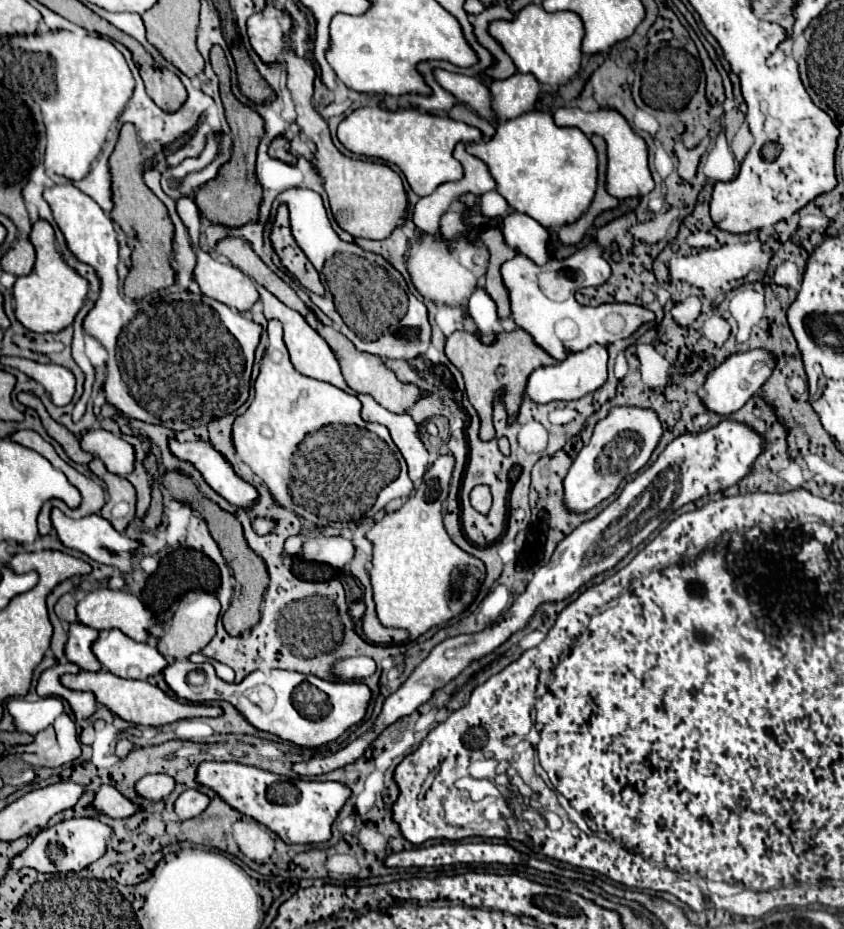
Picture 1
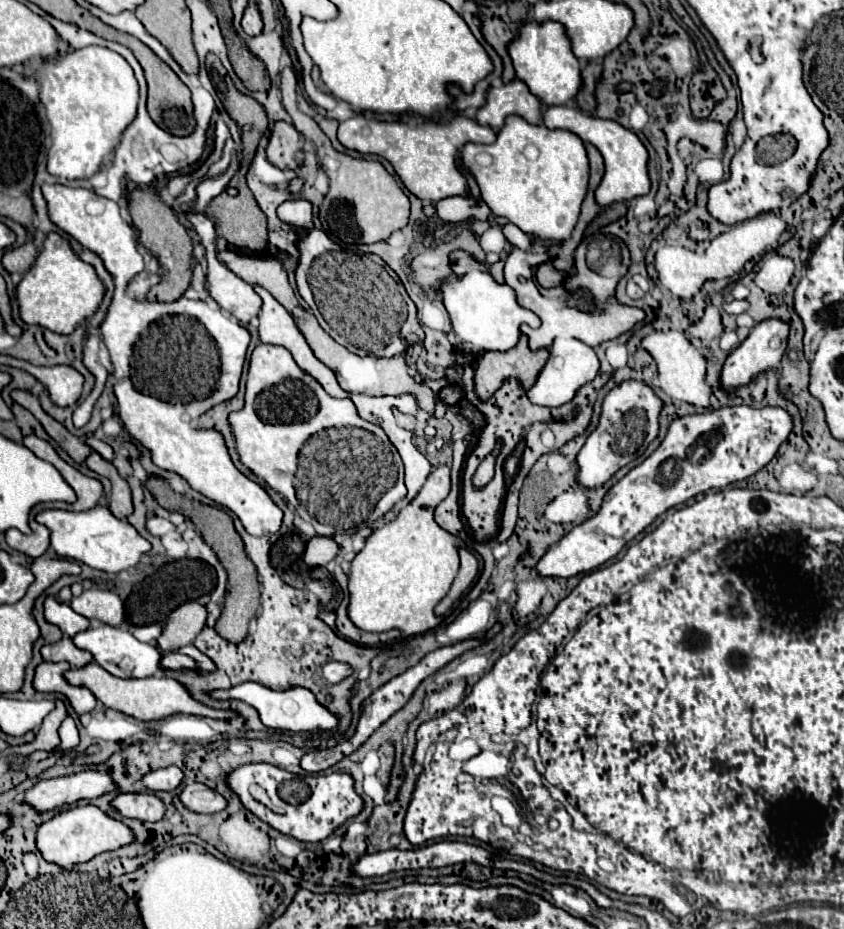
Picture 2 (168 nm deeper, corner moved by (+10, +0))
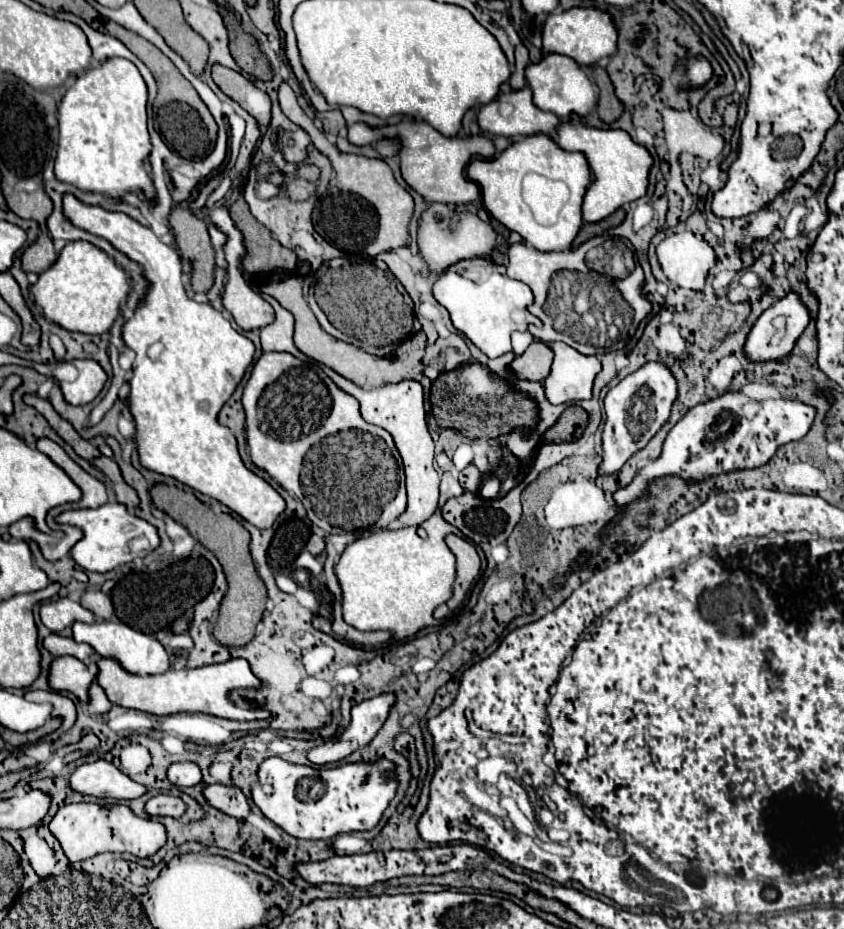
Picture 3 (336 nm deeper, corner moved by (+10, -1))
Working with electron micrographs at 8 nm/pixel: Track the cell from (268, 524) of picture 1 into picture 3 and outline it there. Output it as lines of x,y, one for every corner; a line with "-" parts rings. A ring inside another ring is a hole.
71,193
63,195
63,211
73,225
107,239
113,247
141,263
151,285
145,301
123,327
125,345
137,353
129,381
129,409
137,423
135,441
141,465
175,477
191,489
221,501
255,527
269,529
283,513
285,501
263,477
243,465
233,431
217,421
221,407
251,365
255,345
237,333
209,303
197,303
187,295
181,281
183,261
179,251
161,243
151,229
125,213
83,205
-
157,341
165,345
165,351
159,361
153,361
147,357
147,349

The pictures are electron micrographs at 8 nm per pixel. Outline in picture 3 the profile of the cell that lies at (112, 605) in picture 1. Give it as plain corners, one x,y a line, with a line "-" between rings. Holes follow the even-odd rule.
102,590
85,591
85,593
81,595
81,601
79,601
79,603
81,603
85,609
93,611
95,617
99,617
99,619
111,619
111,617
115,615
110,596

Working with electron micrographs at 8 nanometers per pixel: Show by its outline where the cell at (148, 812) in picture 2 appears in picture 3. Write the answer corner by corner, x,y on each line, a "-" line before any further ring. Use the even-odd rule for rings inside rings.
159,793
157,797
153,797
153,799
147,801
145,809
147,809
147,813
151,817
165,817
165,815
181,817
187,811
187,805
183,803
181,797
173,797
173,795

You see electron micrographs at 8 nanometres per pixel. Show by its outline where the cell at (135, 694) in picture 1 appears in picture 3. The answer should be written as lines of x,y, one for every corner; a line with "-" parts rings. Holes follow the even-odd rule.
99,659
97,683
105,689
107,697
121,707
139,709
153,715
171,715
171,713
209,713
223,719
235,721
253,721
267,719
271,713
267,709
241,709
231,699
229,693
235,689
261,689
261,681
253,675
245,659
231,659
217,665
205,665
199,669
169,669
161,675
133,675
125,671
117,659

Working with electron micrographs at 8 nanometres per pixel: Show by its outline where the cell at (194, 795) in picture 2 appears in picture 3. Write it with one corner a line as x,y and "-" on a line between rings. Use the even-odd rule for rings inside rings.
209,785
205,787
205,797
209,801
209,805
213,805
215,809
231,815
231,817
239,817
245,819
251,809
249,809
249,801
245,797
245,793
239,787
233,785

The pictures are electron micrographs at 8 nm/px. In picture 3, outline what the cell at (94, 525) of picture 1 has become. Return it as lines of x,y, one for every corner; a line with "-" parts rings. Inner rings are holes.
105,503
97,509
77,509
77,511
65,511
57,517
57,523
69,523
75,525
83,531
83,539
71,549
71,557
75,563
85,569
85,571
95,571
95,573
107,573
123,563
133,561
135,557
145,557
149,551
159,547
159,535
157,529
147,523
145,519
133,515
127,511
125,505
121,503
-
145,537
149,541
149,549
145,551
131,551
131,539

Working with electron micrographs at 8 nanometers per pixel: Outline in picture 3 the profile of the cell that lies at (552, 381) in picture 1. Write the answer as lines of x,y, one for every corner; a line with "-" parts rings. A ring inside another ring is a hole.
551,343
555,353
551,373
545,379
545,393
553,405
591,399
595,375
601,371
597,357
587,357
565,343

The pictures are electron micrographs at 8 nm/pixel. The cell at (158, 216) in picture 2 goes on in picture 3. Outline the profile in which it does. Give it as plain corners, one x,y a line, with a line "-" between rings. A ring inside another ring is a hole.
181,203
173,207
169,225
175,233
175,241
179,245
181,255
193,267
193,277
191,277
193,289
197,293
209,291
209,287
215,281
215,249
211,245
207,223
199,219
189,209
189,205

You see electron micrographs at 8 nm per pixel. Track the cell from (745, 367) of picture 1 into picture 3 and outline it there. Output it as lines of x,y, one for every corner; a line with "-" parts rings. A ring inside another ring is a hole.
791,291
789,295
775,299
773,305
761,313
761,317
757,319
757,323
753,325
753,329
747,337
745,353
751,361
783,359
785,355
789,355
789,351
793,349
795,341
799,339
799,335
805,331
807,325
809,325
809,309
805,307
805,303
801,303
801,297
793,295
793,291

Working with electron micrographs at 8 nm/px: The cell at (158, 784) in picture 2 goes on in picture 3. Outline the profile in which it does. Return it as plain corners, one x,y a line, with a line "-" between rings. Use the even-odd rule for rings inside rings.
183,761
183,763
173,763
169,767
169,771
167,771
167,777
177,787
191,787
191,785
199,785
201,783
203,773
197,767
197,763

